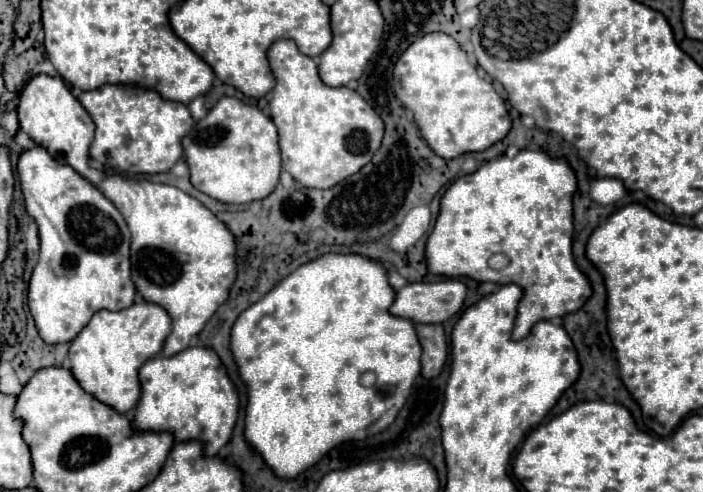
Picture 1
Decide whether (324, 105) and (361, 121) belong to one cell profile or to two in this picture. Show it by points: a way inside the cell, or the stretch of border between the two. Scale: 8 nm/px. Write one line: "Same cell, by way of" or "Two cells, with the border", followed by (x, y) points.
Same cell, by way of (354, 121)

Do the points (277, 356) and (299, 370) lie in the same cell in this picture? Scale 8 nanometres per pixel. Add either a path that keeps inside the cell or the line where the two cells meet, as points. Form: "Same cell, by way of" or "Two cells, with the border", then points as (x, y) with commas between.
Same cell, by way of (287, 363)

